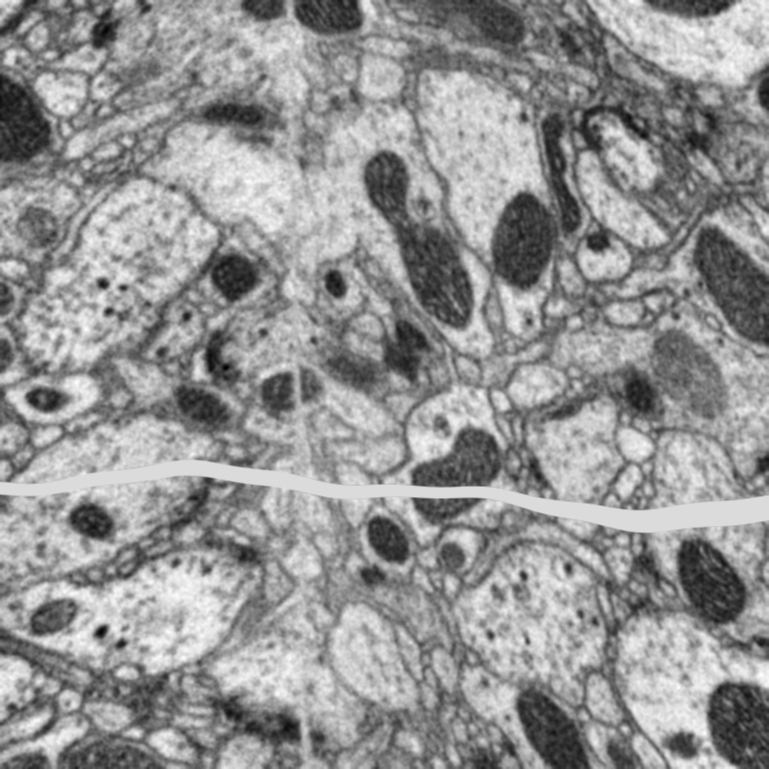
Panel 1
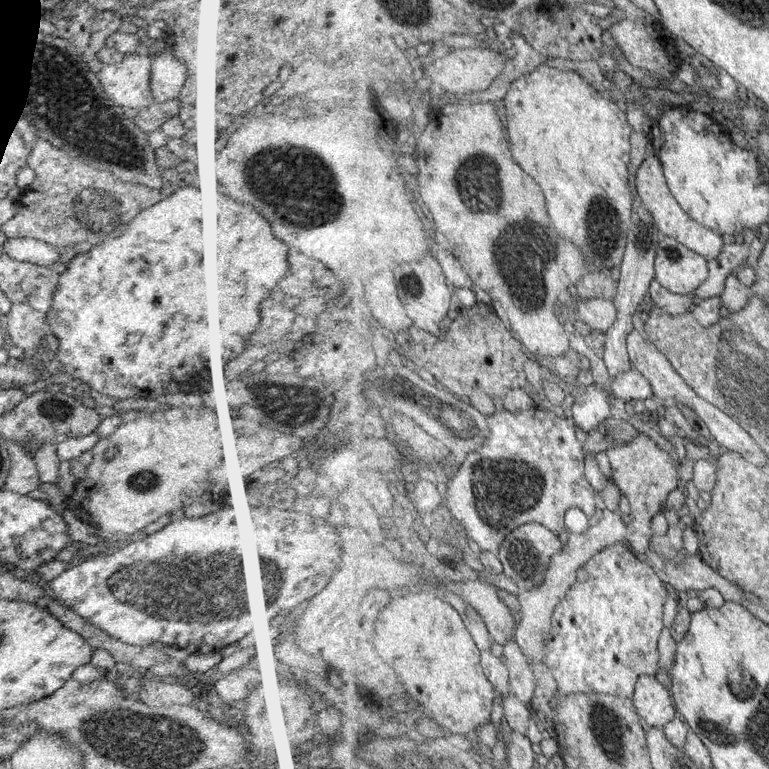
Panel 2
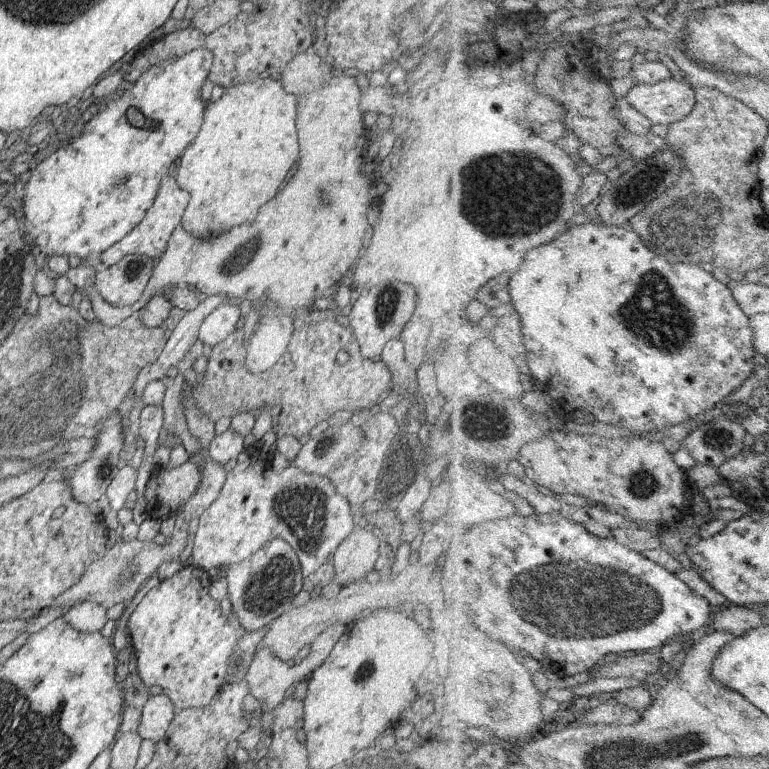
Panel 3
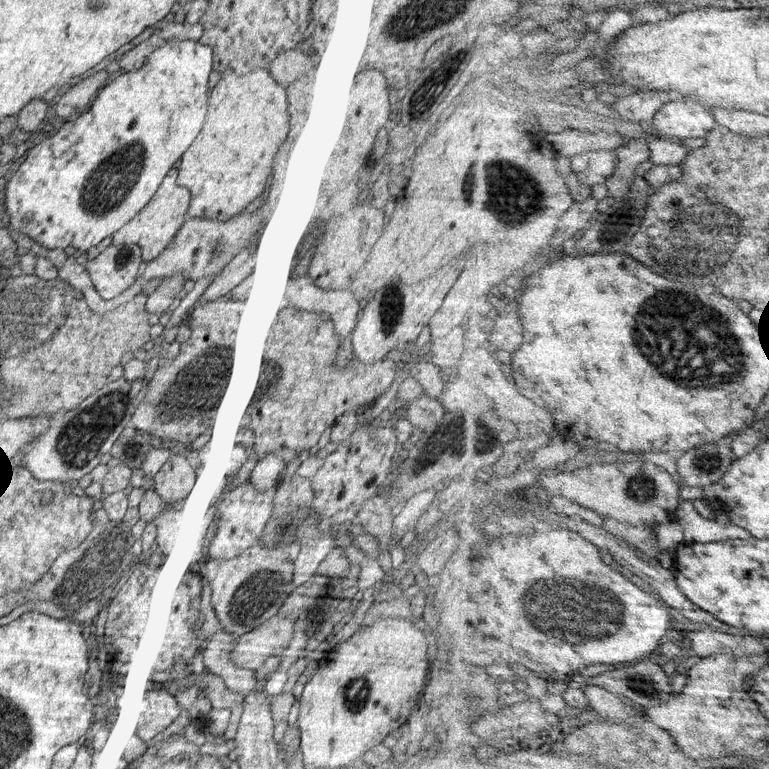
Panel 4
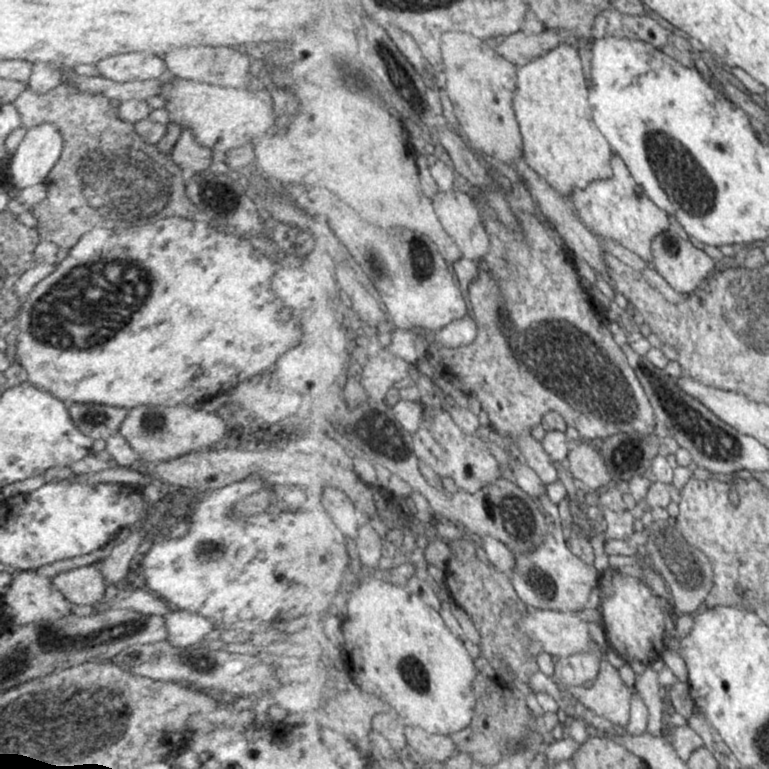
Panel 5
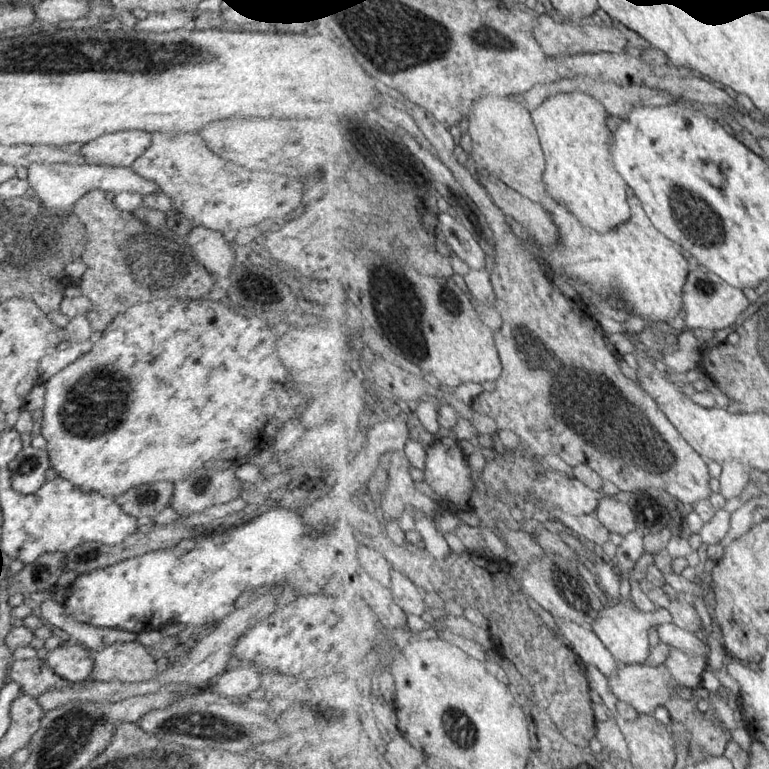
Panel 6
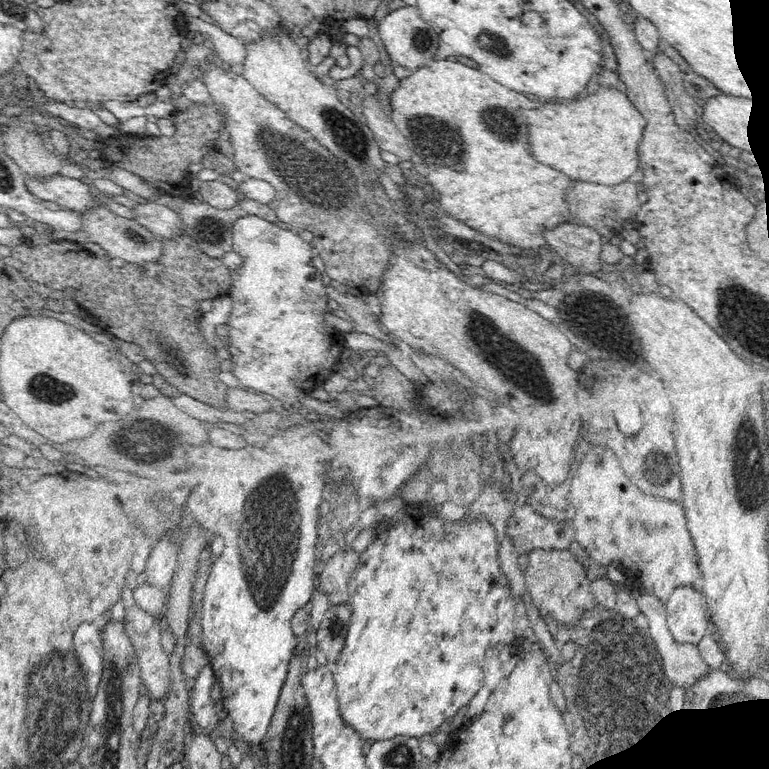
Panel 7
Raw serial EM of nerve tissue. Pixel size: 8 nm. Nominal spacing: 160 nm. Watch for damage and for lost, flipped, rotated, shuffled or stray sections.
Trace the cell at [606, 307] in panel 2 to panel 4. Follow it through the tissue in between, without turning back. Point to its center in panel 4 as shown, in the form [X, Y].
[340, 307]

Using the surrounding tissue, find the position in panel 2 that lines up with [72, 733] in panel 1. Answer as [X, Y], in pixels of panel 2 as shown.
[102, 709]

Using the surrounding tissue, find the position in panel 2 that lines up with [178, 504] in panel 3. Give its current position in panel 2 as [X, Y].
[634, 492]

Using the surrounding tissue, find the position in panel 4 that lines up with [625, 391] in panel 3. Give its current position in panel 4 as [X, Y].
[637, 405]

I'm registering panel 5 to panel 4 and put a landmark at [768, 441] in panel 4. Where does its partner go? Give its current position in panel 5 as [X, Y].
[12, 382]

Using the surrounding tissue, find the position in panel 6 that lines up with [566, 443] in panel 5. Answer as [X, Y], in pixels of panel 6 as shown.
[593, 490]

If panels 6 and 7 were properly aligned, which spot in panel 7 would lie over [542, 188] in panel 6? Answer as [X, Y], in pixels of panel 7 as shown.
[556, 197]

